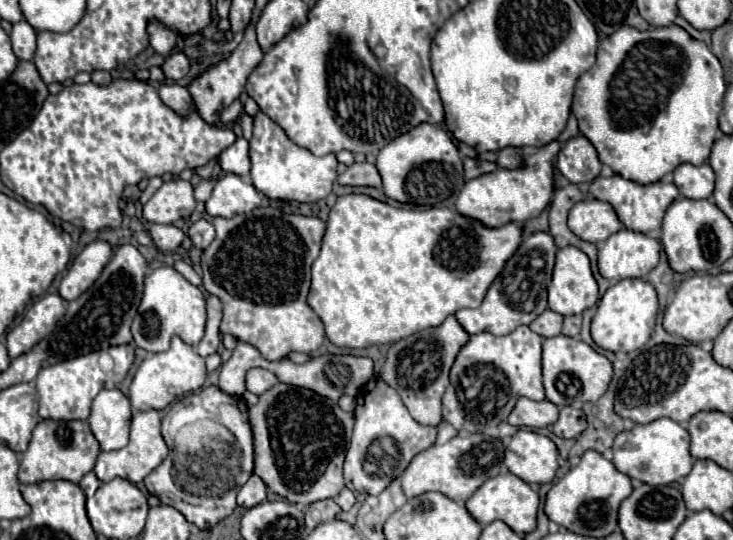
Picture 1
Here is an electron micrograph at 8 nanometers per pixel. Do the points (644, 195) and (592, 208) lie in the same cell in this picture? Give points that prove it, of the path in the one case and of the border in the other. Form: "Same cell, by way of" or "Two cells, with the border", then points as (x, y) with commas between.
Two cells, with the border (590, 197), (611, 204), (624, 227)

